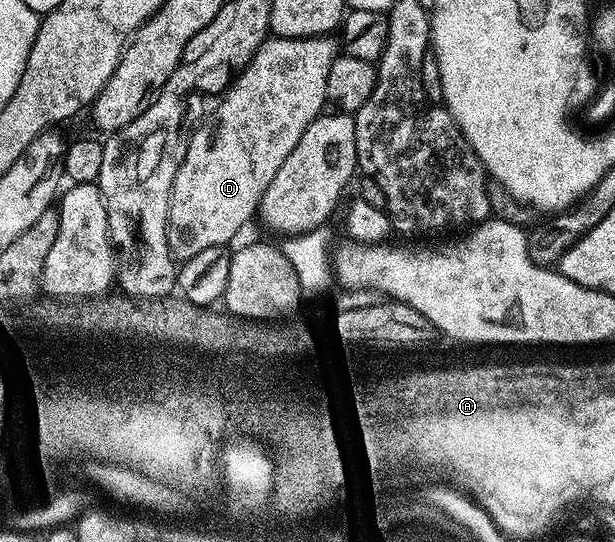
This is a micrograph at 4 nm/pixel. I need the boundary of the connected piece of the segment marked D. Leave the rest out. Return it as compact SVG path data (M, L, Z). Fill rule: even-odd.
M329 36L266 38L253 59L238 73L241 75L234 80L209 122L202 121L189 137L187 156L183 156L183 164L179 164L179 172L175 172L169 201L167 236L174 259L184 260L207 248L229 246L232 238L252 220L253 214L255 218L261 208L263 192L267 192L271 180L275 180L275 172L279 172L283 160L291 156L295 144L299 144L299 136L307 132L307 124L326 109L327 72L337 57L338 43Z

